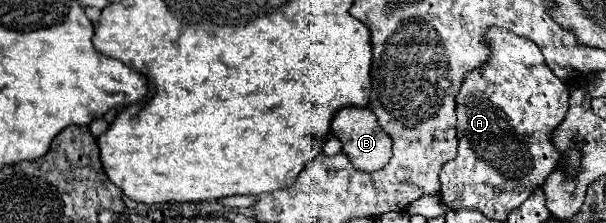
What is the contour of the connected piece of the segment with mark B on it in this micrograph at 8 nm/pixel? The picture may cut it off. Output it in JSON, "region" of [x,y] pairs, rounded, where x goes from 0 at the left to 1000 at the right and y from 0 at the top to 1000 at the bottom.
{"region":[[[568,480],[561,489],[551,534],[548,534],[548,570],[545,570],[545,596],[561,623],[564,641],[564,677],[571,686],[571,704],[578,713],[578,731],[591,758],[591,767],[601,767],[601,776],[614,776],[614,767],[624,767],[630,758],[644,704],[647,704],[647,623],[640,614],[640,596],[624,561],[617,507],[601,480]]]}

